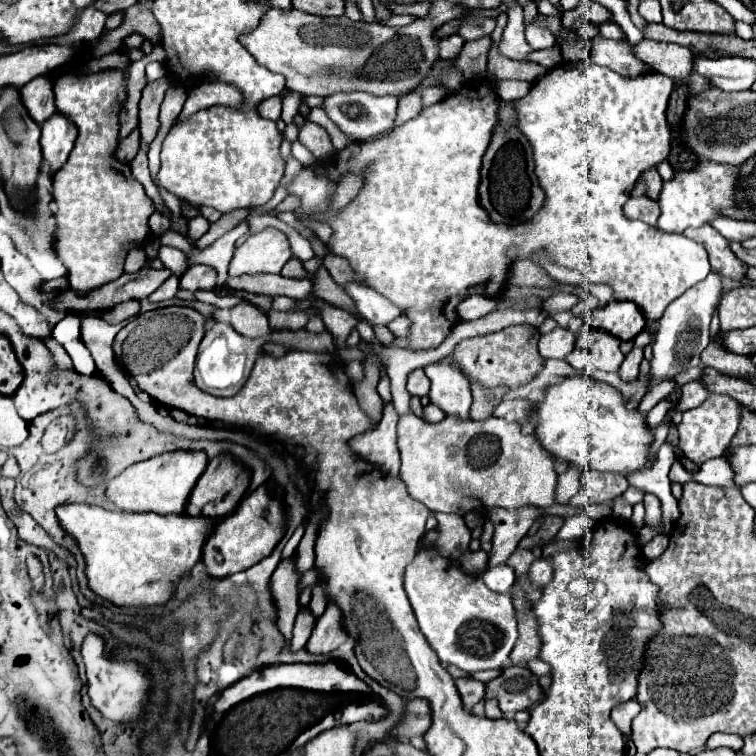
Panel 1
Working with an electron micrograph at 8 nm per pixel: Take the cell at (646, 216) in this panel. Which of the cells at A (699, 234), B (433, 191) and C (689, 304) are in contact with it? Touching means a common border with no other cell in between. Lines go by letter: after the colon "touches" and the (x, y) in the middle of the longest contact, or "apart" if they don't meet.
A: apart
B: touches (638, 219)
C: apart

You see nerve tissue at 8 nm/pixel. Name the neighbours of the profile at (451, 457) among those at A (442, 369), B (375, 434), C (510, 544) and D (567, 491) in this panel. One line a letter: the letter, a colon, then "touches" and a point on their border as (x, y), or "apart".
A: touches (457, 416)
B: touches (397, 446)
C: touches (512, 508)
D: touches (554, 489)

